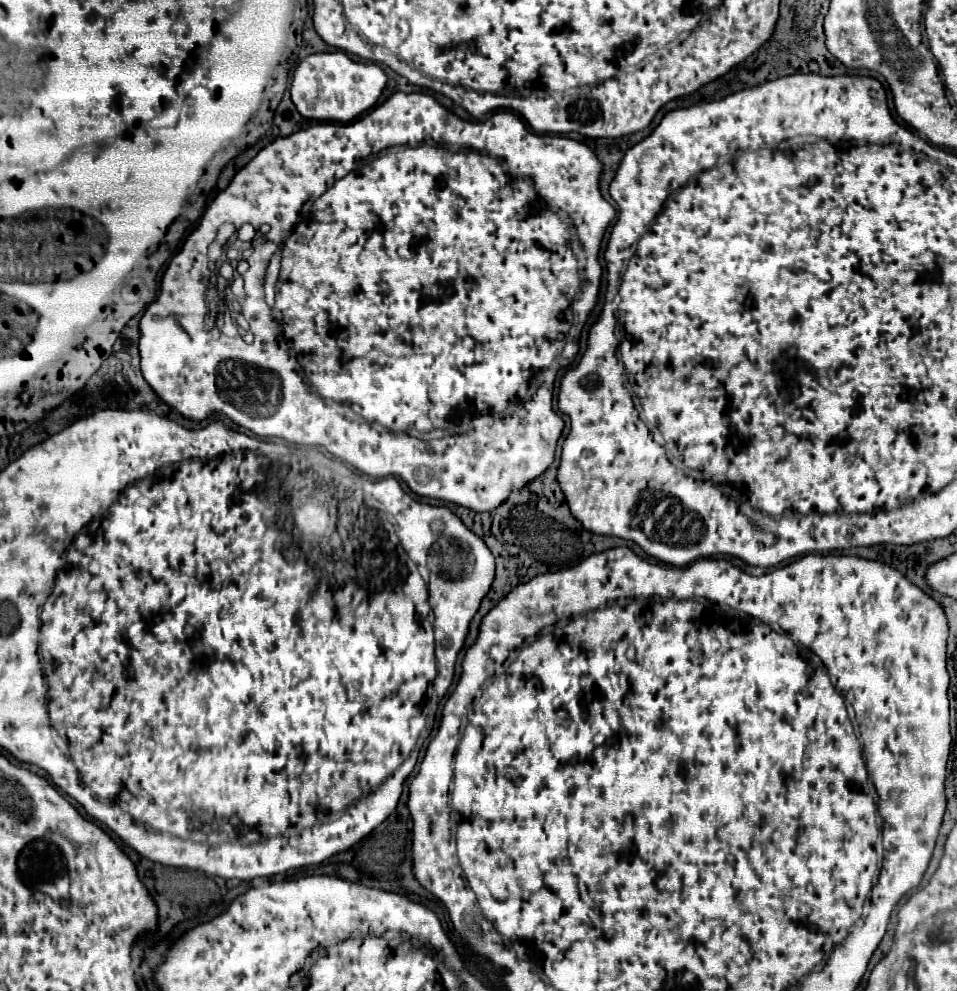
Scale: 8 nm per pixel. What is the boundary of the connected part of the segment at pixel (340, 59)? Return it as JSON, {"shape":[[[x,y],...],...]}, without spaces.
{"shape":[[[338,50],[306,56],[294,70],[290,98],[304,118],[350,122],[376,104],[384,86],[386,74],[378,64],[354,62],[348,54]]]}

